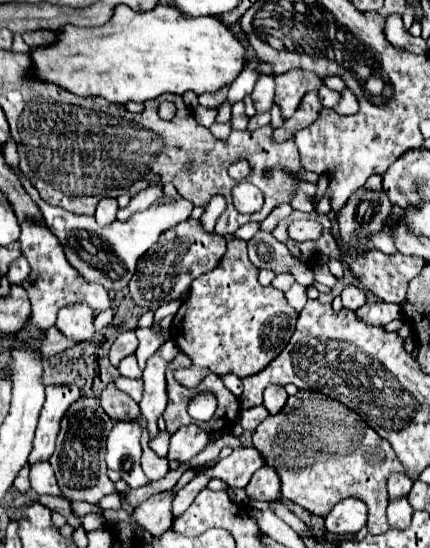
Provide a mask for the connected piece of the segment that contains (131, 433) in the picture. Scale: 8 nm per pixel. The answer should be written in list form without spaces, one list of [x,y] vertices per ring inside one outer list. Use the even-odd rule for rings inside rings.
[[[118,421],[106,437],[106,465],[122,475],[128,487],[144,487],[150,479],[138,469],[138,443],[140,443],[138,423]],[[130,451],[130,453],[128,453]]]

